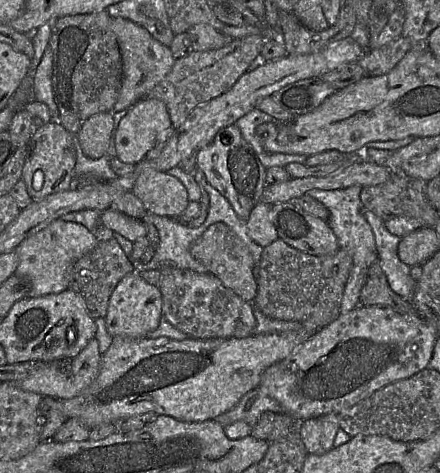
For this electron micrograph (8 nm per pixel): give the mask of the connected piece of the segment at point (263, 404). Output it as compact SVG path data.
M256 388L247 392L234 407L217 416L214 420L223 427L229 426L236 421L245 421L252 427L259 415L265 411L284 412L278 401L263 390Z

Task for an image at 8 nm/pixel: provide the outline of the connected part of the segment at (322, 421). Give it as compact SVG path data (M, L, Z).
M325 414L299 422L298 434L309 454L331 450L338 429L337 414Z

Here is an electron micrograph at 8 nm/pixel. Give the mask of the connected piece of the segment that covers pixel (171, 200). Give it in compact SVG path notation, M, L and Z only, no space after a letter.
M153 169L145 170L131 192L143 203L148 213L178 218L189 204L183 184L175 177Z

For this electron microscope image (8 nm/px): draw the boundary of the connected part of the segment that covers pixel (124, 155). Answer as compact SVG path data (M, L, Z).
M150 97L141 99L129 108L127 115L120 121L115 136L117 158L127 164L139 163L158 142L166 143L173 135L172 130L172 123L164 102Z

